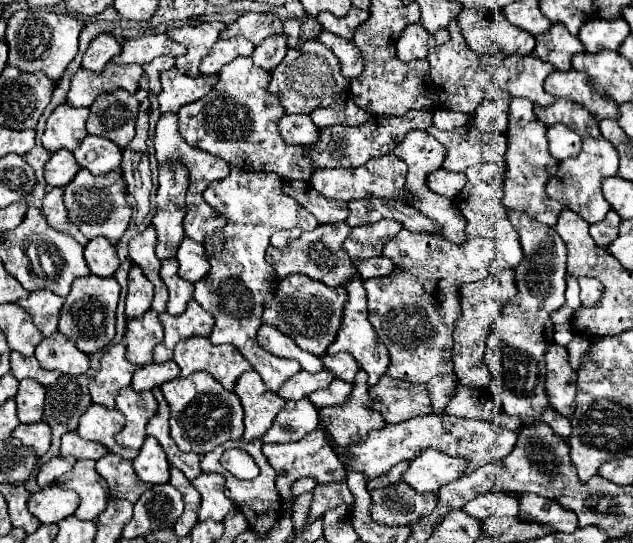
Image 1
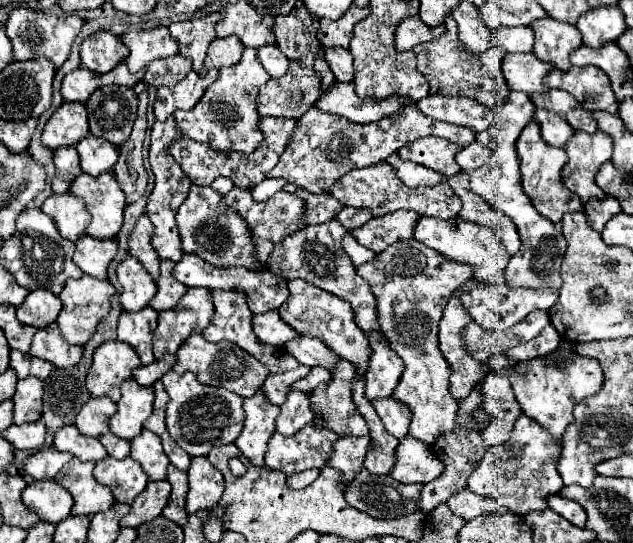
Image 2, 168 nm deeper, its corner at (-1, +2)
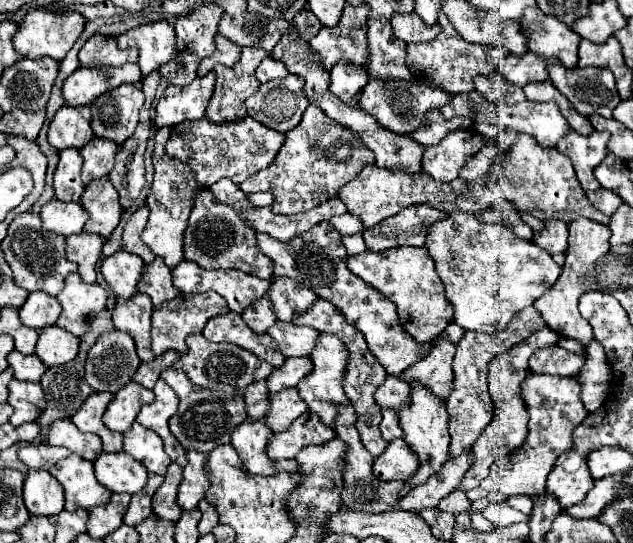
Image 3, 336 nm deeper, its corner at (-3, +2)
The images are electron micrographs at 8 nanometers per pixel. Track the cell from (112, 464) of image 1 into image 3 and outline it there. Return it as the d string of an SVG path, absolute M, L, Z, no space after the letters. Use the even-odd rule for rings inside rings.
M126 452L118 454L100 454L94 462L96 480L106 486L110 492L128 492L136 494L146 484L146 468L140 466L132 456Z

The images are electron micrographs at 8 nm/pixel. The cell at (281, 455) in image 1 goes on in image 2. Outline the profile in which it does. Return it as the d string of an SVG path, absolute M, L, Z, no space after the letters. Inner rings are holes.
M316 424L304 426L290 438L276 432L268 442L264 460L268 468L282 470L286 476L308 468L324 468L326 460L334 452L336 440L338 434Z

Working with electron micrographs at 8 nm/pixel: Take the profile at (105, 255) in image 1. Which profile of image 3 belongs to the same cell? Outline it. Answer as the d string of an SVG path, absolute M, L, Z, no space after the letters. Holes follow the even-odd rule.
M76 234L66 238L66 258L78 264L78 274L86 284L96 282L96 262L100 258L104 240L96 234Z

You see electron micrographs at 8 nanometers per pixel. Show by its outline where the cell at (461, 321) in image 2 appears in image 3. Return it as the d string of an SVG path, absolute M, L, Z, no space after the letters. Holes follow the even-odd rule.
M438 338L430 354L398 374L398 378L408 384L416 382L444 400L448 390L452 390L452 358L454 346L446 338Z

